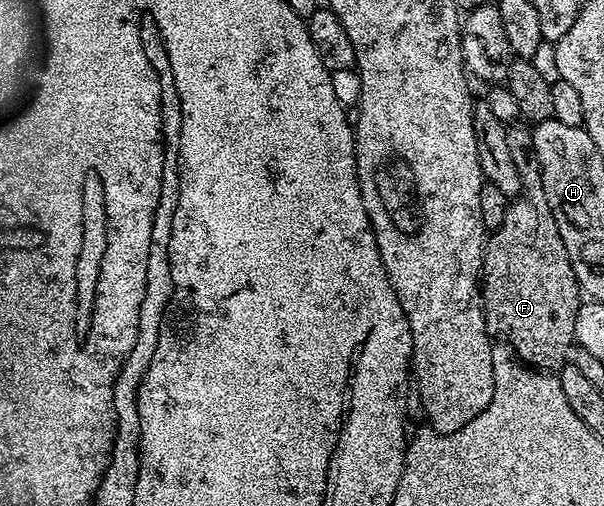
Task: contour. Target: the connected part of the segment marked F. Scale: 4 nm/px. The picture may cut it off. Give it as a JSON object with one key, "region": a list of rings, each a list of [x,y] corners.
{"region":[[[524,121],[509,126],[506,141],[518,168],[520,194],[509,202],[506,221],[484,244],[484,319],[489,332],[507,343],[521,363],[533,369],[559,369],[574,346],[574,321],[582,302],[580,283],[546,201],[532,127]]]}

